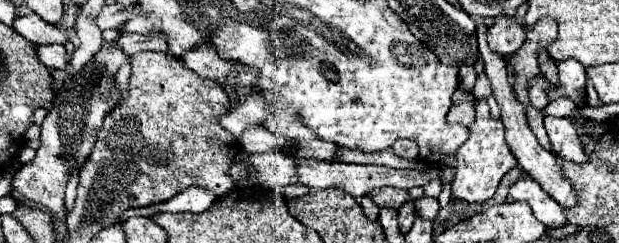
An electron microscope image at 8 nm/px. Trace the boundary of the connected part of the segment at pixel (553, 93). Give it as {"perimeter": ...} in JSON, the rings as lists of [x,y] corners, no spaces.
{"perimeter":[[[565,59],[559,63],[559,85],[547,91],[551,101],[567,95],[577,105],[585,103],[585,67],[577,59]]]}

